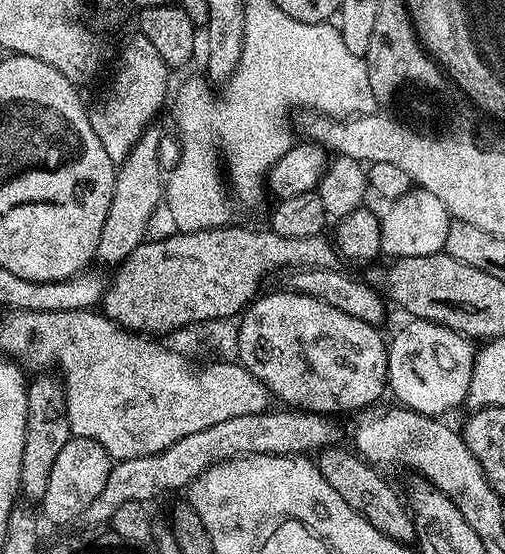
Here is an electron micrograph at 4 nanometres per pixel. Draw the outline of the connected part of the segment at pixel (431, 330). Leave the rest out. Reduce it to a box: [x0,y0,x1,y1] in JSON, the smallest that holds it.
[388,320,476,418]

